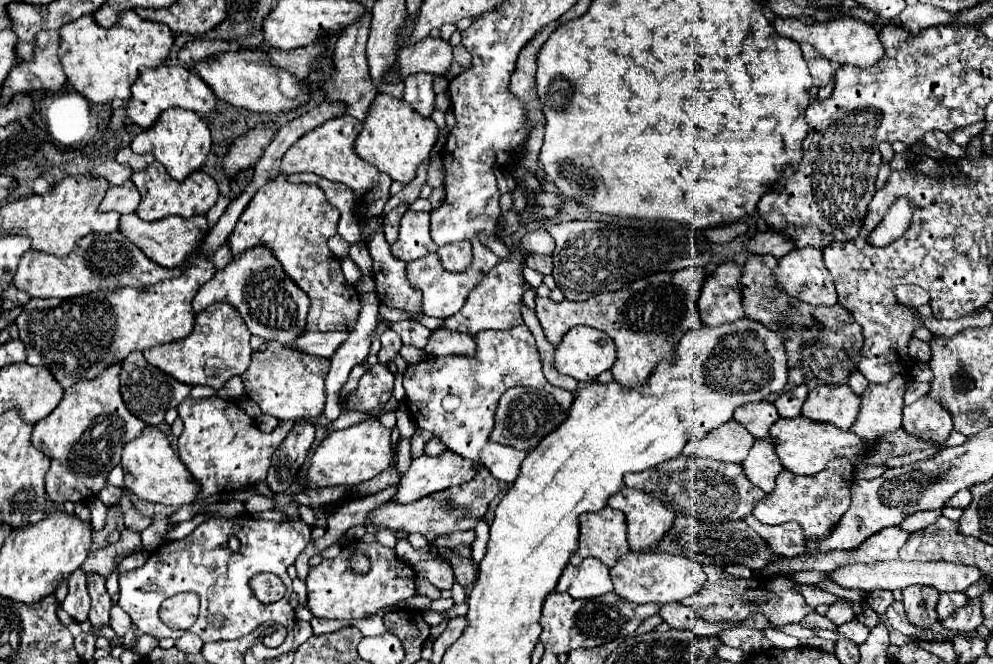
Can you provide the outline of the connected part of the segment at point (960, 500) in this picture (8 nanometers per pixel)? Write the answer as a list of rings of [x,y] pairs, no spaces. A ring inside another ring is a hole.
[[[964,489],[964,491],[958,491],[958,493],[948,501],[948,505],[966,509],[966,507],[970,505],[970,501],[972,501],[972,493],[970,493],[970,489]]]

